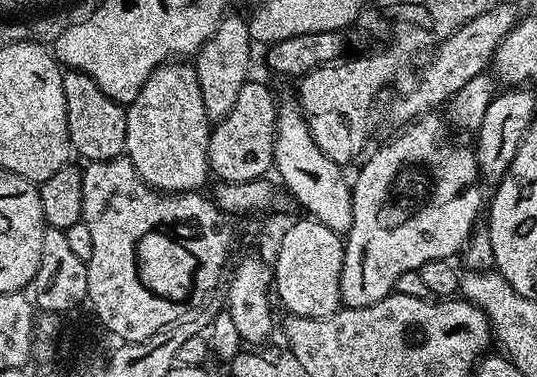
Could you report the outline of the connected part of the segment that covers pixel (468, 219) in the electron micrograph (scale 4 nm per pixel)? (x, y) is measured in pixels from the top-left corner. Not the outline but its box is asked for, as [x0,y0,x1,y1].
[340,114,484,308]

